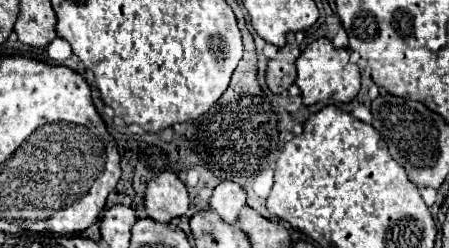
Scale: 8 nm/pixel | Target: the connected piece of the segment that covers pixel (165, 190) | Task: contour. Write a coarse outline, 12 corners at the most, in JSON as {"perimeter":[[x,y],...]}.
{"perimeter":[[174,171],[144,193],[148,217],[168,223],[188,211],[186,185]]}

